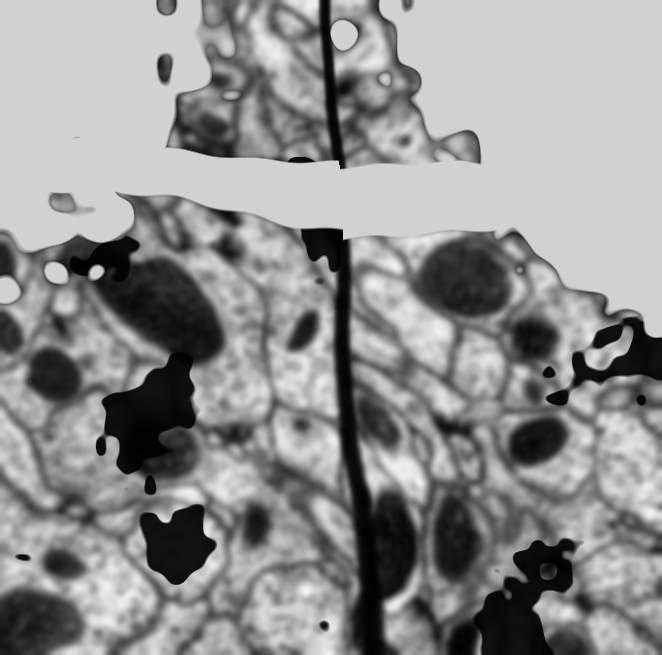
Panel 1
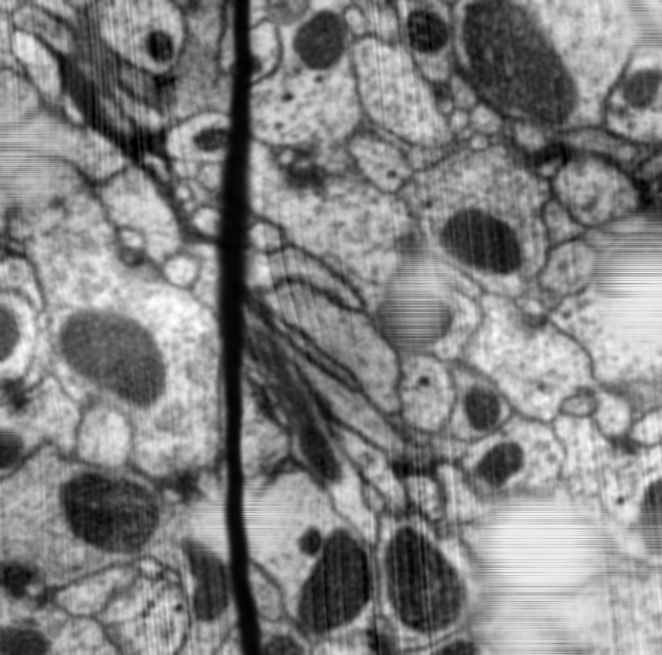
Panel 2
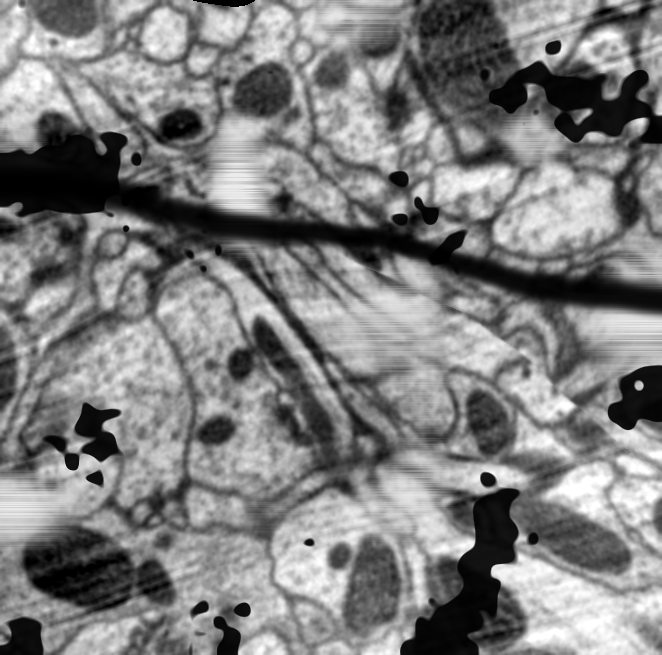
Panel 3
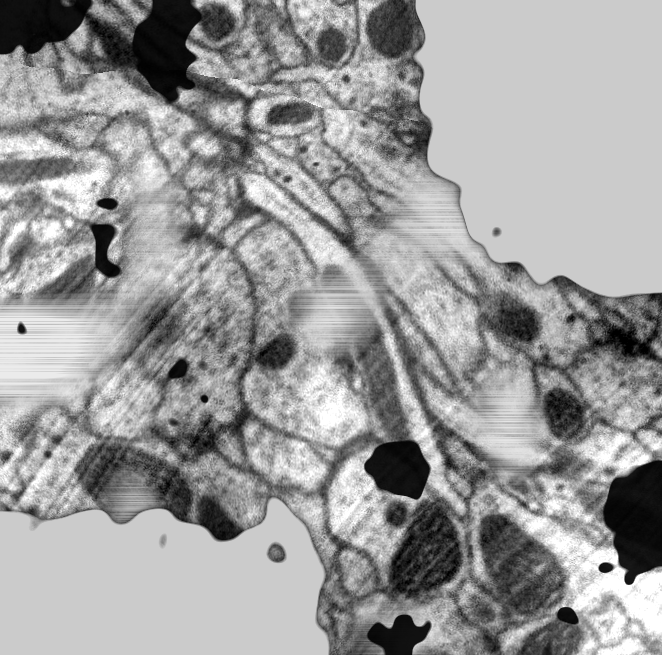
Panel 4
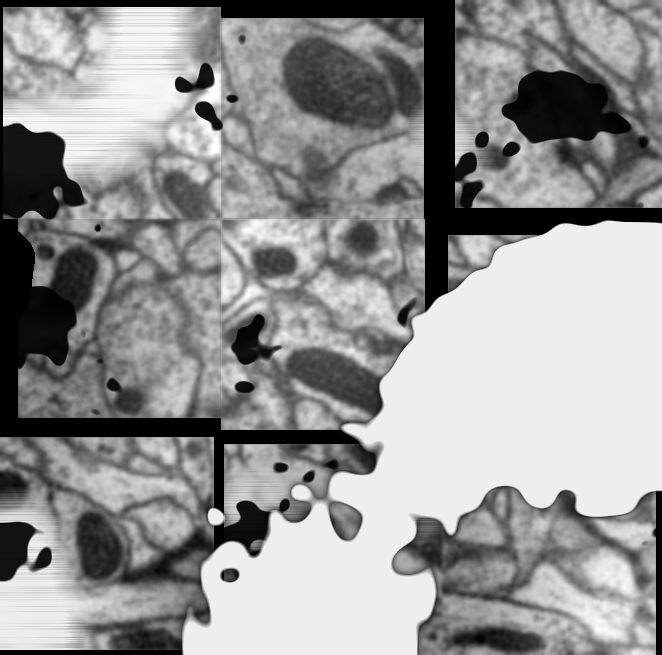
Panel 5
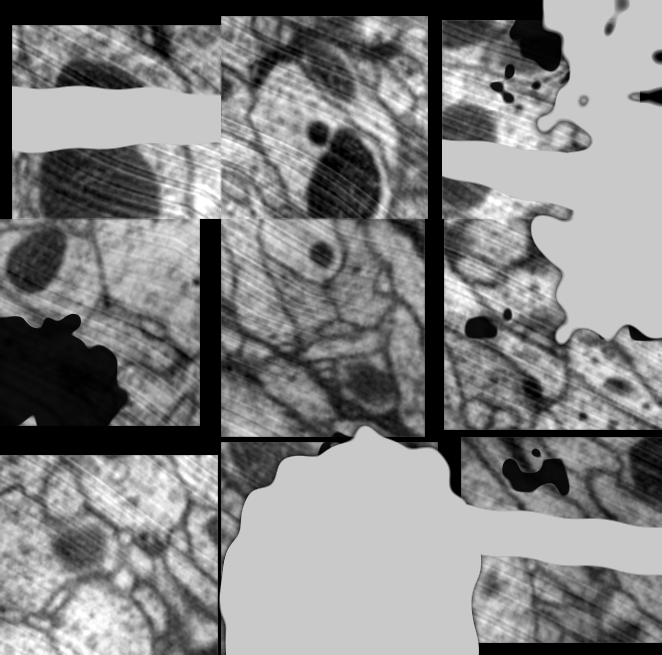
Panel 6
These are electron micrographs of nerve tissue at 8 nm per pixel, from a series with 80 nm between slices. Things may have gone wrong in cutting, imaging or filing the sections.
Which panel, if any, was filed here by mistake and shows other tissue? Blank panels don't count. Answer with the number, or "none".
none

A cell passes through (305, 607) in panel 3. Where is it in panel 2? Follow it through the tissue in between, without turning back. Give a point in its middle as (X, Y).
(266, 595)

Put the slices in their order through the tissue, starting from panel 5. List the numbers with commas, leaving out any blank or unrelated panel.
5, 3, 4, 2, 1, 6

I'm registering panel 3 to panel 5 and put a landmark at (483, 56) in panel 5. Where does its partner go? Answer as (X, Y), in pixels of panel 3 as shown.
(197, 307)

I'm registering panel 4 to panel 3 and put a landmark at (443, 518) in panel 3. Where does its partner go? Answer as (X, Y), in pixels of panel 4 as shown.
(501, 485)

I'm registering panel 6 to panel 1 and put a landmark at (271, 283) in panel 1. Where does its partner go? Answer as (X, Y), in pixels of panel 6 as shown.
(202, 65)

